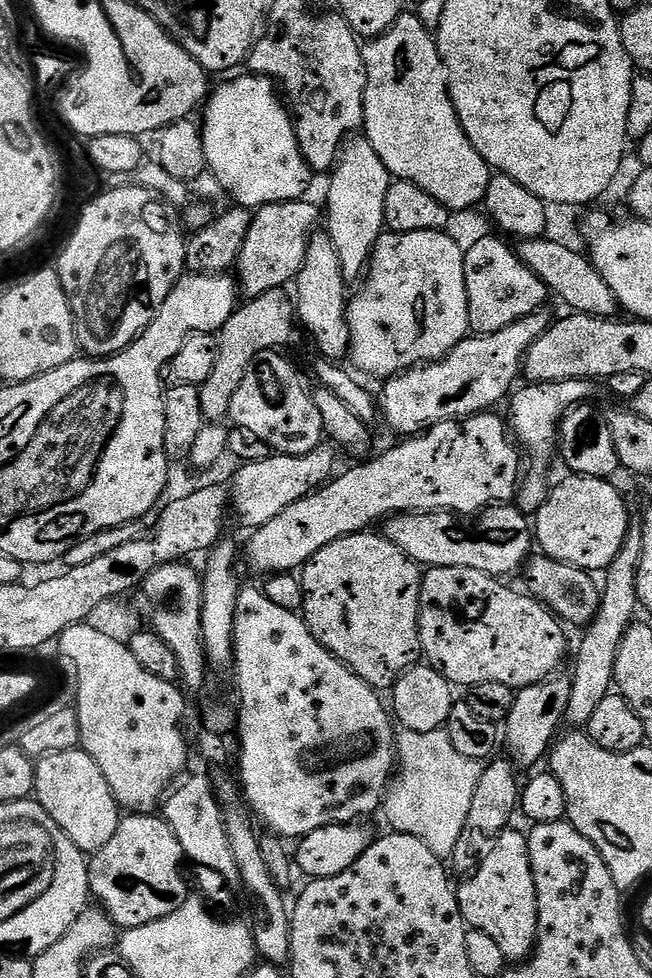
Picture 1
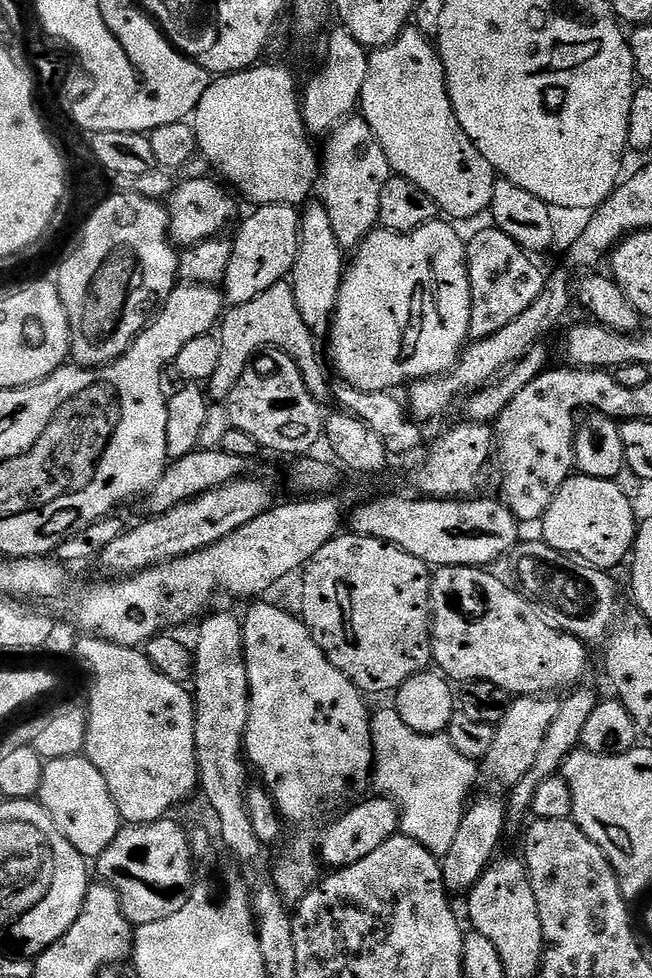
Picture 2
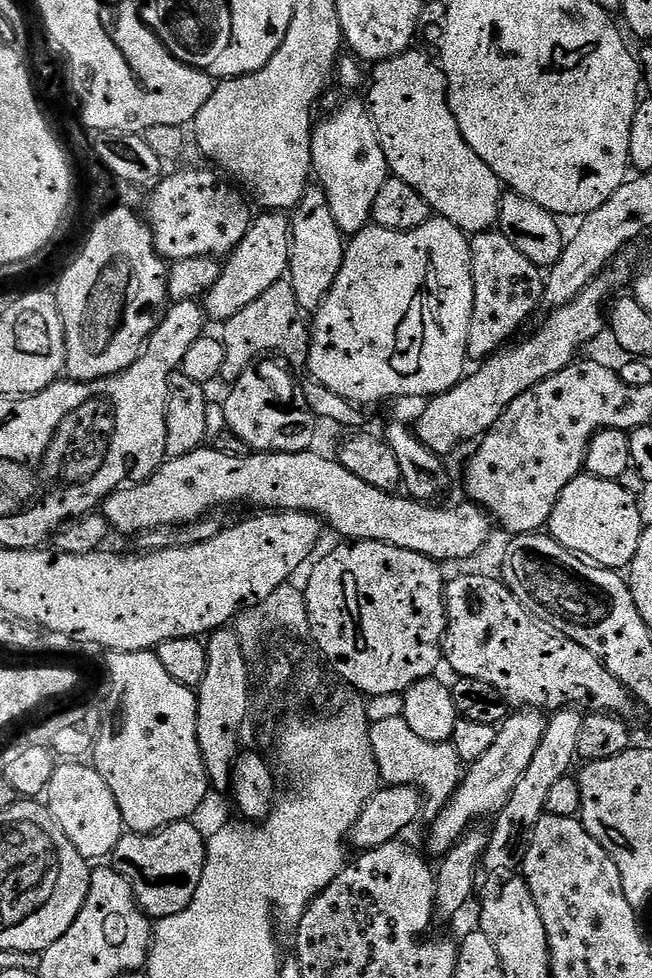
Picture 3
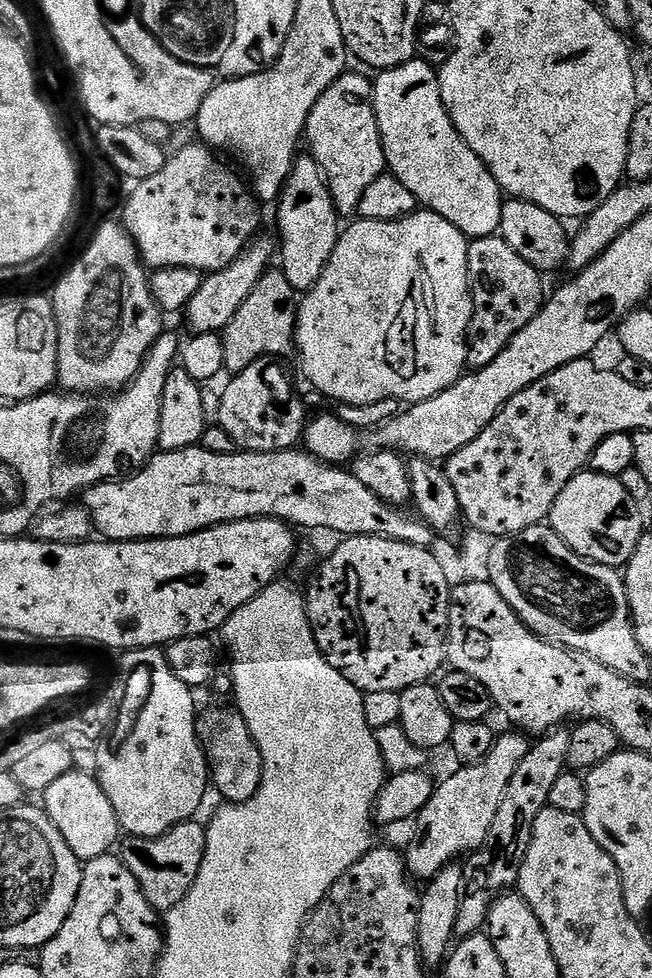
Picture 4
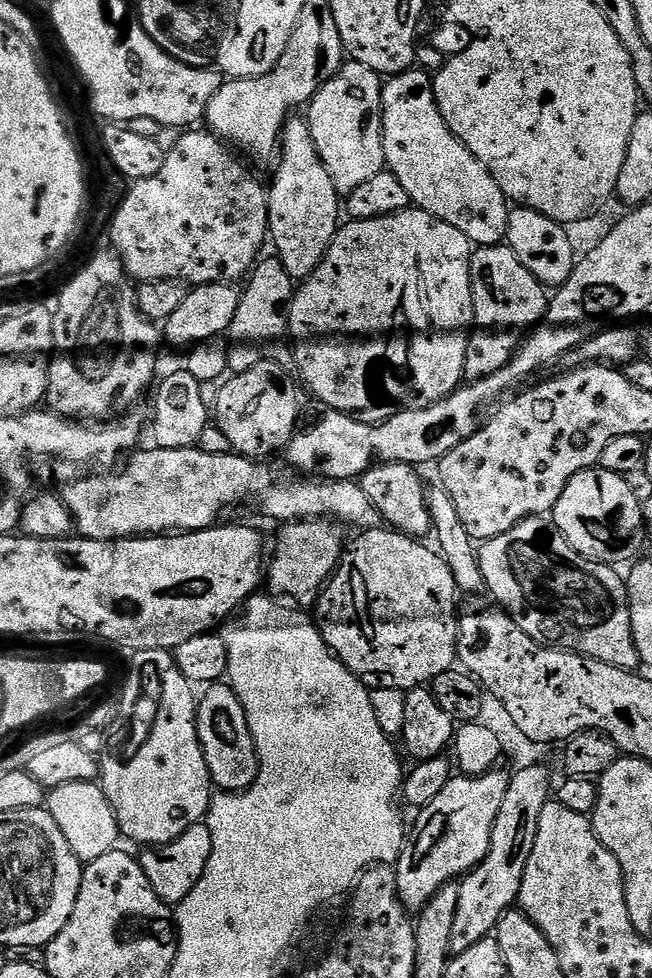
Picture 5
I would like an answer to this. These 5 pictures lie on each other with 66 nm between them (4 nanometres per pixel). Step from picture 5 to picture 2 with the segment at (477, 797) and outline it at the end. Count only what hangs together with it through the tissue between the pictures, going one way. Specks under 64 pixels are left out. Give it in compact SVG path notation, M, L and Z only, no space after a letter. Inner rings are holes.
M547 695L513 699L507 705L506 716L495 725L496 733L490 745L490 754L486 754L482 761L483 779L505 786L517 784L528 773L530 766L534 766L542 741L546 739L546 730L550 730L554 717L558 715L559 705L559 699Z

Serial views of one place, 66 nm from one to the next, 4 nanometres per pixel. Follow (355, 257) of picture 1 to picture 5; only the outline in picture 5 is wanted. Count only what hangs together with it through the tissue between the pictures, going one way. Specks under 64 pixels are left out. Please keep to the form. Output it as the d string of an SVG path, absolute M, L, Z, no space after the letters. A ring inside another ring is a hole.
M349 59L314 93L307 105L306 119L310 138L314 138L314 146L322 158L322 166L326 166L326 174L330 174L337 192L341 194L353 192L362 182L374 178L374 174L385 171L384 135L380 117L380 99L383 93L384 84L380 73L370 70L370 66L362 66L357 60Z

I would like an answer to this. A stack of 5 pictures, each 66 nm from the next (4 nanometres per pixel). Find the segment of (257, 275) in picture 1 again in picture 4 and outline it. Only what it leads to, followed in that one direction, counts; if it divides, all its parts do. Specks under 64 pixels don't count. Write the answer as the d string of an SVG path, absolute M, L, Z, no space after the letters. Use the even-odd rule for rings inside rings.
M253 239L252 243L245 248L238 258L230 266L226 266L220 272L214 272L204 276L202 286L198 286L198 294L190 298L186 309L188 324L192 327L193 333L197 332L215 332L223 333L224 327L227 326L238 314L238 306L250 298L250 290L258 286L258 282L264 277L264 273L273 267L272 256L274 260L274 244L268 240Z

